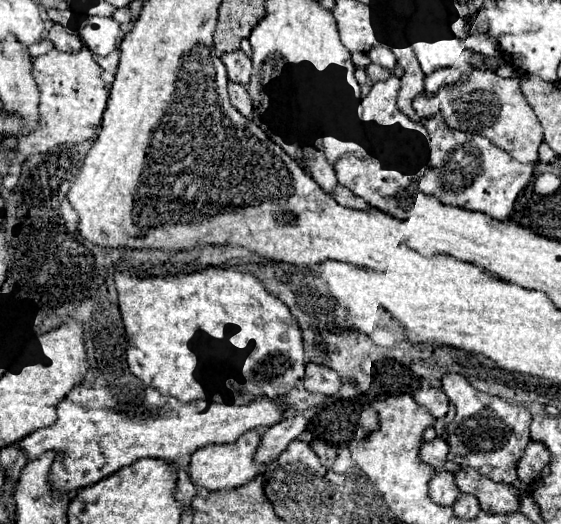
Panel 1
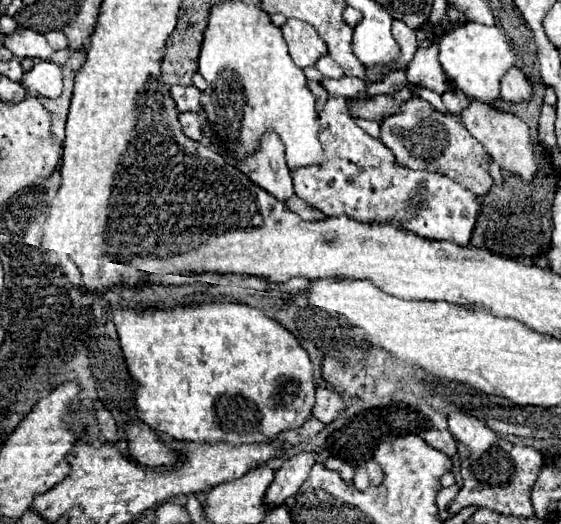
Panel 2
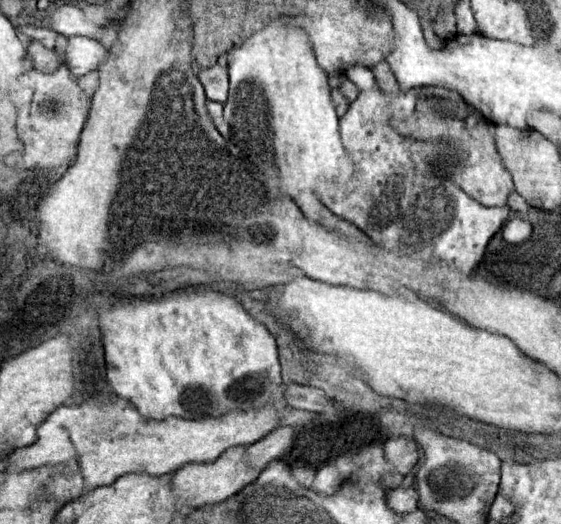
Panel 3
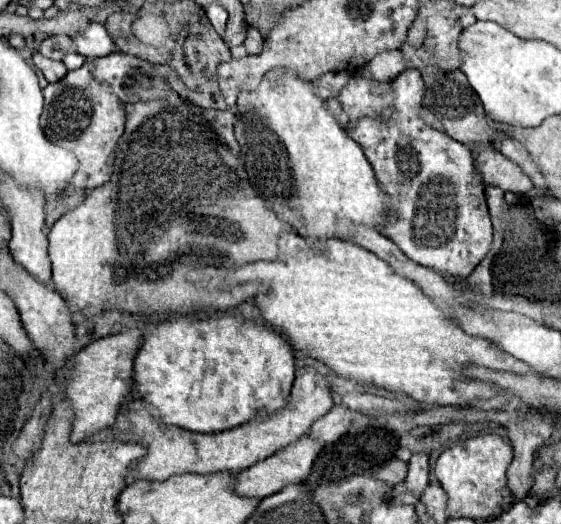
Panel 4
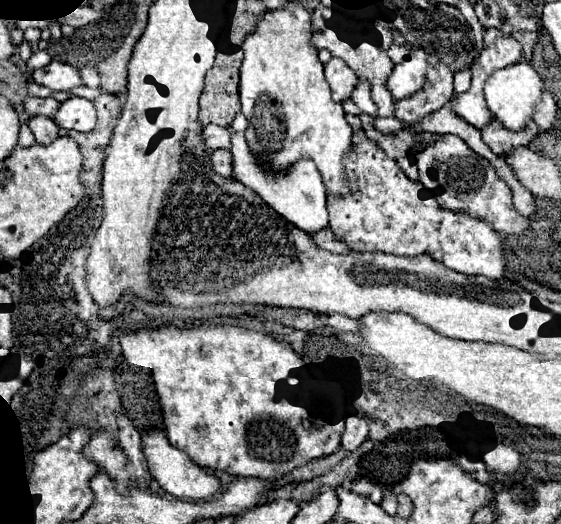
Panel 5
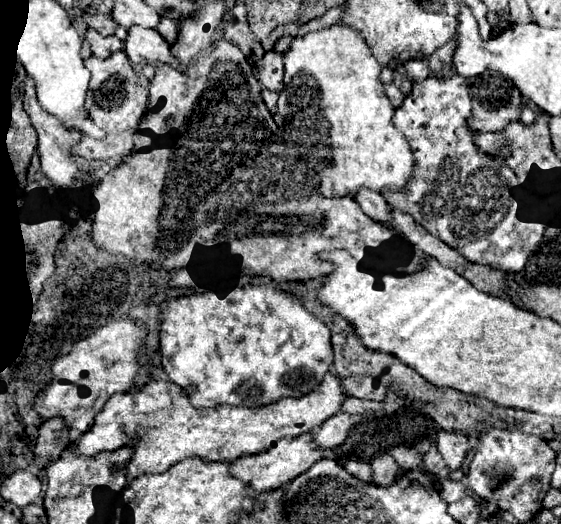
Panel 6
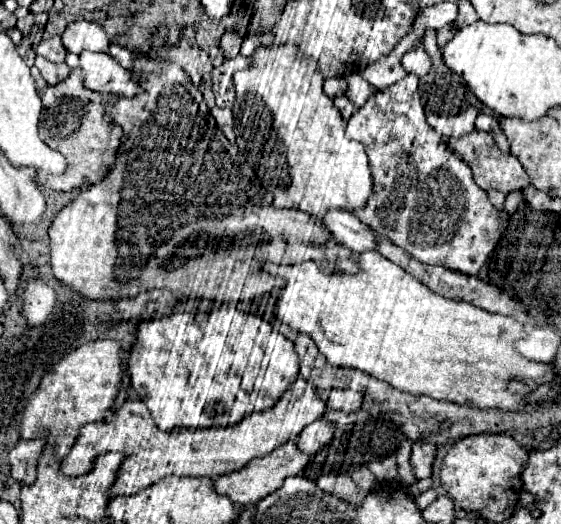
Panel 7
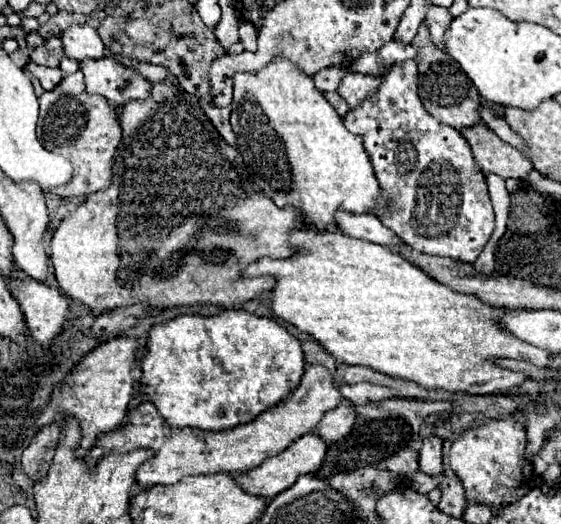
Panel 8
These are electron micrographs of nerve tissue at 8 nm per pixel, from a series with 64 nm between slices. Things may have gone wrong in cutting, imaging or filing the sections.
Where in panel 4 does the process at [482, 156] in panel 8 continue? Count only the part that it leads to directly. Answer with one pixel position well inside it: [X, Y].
[504, 173]

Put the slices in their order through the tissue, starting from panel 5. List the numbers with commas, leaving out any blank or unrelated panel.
5, 2, 1, 3, 6, 7, 8, 4

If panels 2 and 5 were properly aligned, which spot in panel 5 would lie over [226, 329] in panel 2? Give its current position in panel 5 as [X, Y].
[234, 357]

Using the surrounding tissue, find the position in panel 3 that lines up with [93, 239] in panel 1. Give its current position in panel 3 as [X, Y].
[71, 258]

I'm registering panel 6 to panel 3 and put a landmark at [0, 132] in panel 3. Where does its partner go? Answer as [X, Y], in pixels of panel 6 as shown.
[55, 120]

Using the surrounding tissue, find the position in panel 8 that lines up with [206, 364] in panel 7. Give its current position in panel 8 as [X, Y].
[214, 363]

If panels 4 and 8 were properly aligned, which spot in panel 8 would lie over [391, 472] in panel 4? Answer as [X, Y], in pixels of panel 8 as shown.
[404, 463]

